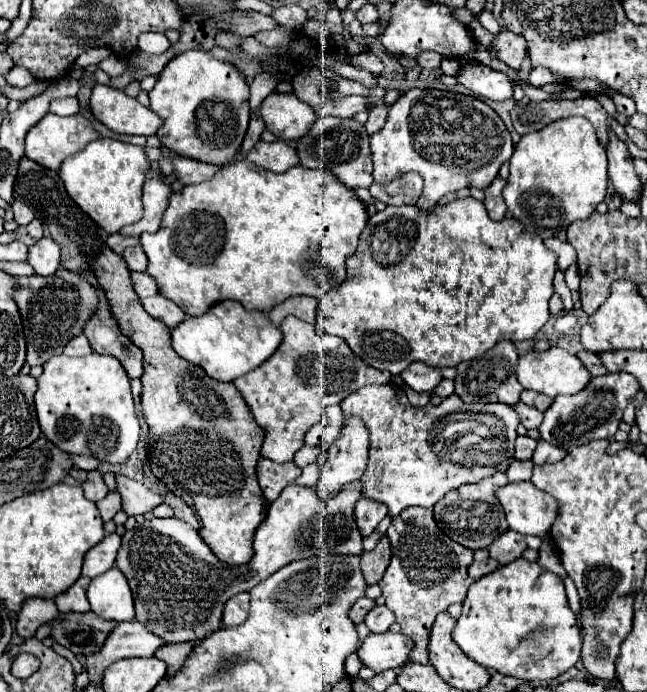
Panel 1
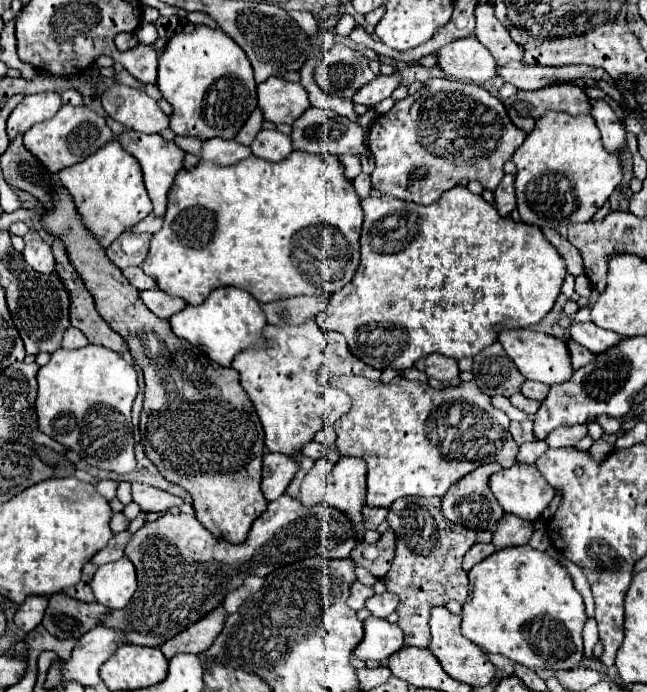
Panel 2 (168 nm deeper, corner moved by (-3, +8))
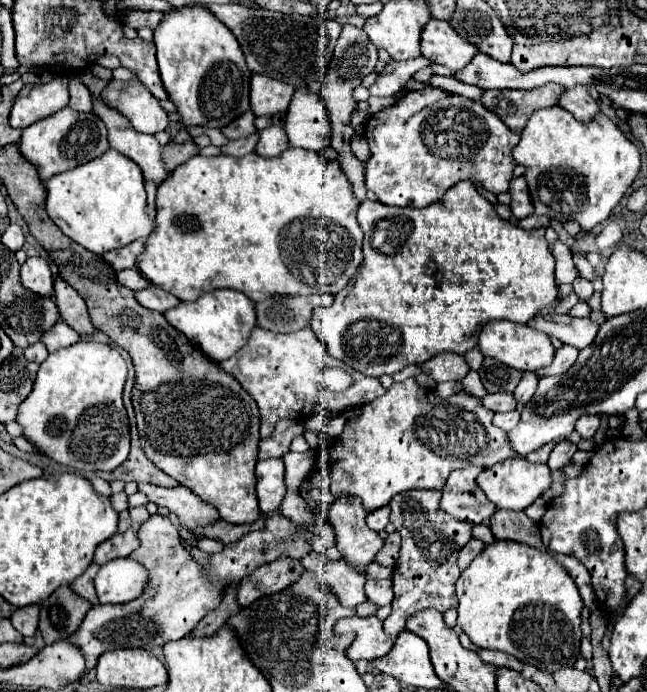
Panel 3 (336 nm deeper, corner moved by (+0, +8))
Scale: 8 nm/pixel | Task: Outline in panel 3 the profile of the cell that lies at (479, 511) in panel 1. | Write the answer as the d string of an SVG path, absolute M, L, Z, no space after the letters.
M465 467L463 471L453 471L443 487L441 509L461 521L483 523L495 513L495 505L477 487L475 477L483 467Z

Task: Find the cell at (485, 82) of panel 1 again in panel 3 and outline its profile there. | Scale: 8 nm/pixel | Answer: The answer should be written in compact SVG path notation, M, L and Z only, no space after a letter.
M431 19L421 31L421 55L431 63L439 63L449 69L463 69L475 53L477 49L457 35L447 21Z

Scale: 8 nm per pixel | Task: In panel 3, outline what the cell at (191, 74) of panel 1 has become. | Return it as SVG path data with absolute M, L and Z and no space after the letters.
M185 5L171 9L155 27L153 43L157 45L163 85L169 99L177 105L183 125L209 125L221 129L249 111L251 71L247 69L243 51L235 35L231 35L207 7Z

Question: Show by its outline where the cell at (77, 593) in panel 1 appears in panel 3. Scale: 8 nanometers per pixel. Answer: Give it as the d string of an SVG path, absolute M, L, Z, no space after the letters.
M91 563L89 569L87 569L81 577L77 577L77 579L71 583L71 589L73 589L77 595L81 595L83 599L91 601L93 605L99 603L97 593L95 593L95 585L93 585L93 579L95 579L97 571L99 571L99 565L97 565L97 563Z

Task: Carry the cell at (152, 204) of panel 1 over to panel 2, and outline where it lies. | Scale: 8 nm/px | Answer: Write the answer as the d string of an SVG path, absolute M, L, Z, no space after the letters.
M128 131L128 133L122 133L120 137L120 143L122 147L134 155L142 167L142 173L144 173L144 183L146 183L146 189L148 189L148 195L150 195L150 201L154 203L154 211L152 215L154 217L162 217L166 213L166 195L170 191L170 185L174 183L174 177L176 173L184 167L184 151L174 143L174 141L166 141L162 139L160 135L146 135L146 133L136 133L136 131Z

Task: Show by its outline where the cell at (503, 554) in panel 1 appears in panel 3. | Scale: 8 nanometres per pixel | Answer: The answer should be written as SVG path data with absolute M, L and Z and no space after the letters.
M497 509L495 515L491 515L491 531L495 539L509 539L517 543L531 545L535 549L543 549L539 525L531 521L525 511L503 511Z

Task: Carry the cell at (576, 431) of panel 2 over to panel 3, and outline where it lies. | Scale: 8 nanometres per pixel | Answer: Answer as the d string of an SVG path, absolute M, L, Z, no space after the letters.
M583 415L583 419L579 419L575 429L581 433L583 439L591 439L593 433L599 429L599 425L601 425L601 415Z

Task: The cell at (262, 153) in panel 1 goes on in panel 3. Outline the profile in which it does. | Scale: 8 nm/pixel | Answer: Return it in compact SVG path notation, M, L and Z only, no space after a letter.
M271 125L271 127L263 129L259 143L255 147L255 151L263 157L277 157L285 149L289 149L289 139L281 125Z

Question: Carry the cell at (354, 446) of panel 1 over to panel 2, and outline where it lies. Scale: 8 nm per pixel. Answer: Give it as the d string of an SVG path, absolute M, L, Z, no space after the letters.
M340 457L326 481L326 503L344 511L358 535L364 535L360 509L366 499L366 461L358 457Z

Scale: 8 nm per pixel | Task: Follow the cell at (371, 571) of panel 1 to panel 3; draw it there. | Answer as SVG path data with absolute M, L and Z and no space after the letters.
M395 531L395 533L391 533L387 537L387 541L385 541L383 549L377 553L375 561L379 565L383 565L383 567L393 569L395 563L397 563L397 559L399 559L399 547L401 547L401 535L399 535L399 531Z

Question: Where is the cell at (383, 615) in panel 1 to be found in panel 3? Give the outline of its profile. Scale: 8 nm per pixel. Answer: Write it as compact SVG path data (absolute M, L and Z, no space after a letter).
M367 579L365 593L367 593L367 599L373 601L373 603L377 603L379 607L389 605L391 599L393 599L391 579Z

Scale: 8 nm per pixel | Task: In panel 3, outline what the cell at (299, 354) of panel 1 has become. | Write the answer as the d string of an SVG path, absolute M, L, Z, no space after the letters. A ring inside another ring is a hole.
M255 327L251 331L251 337L243 349L239 349L231 359L223 359L219 363L227 373L231 373L257 401L257 407L261 411L261 435L267 437L273 433L273 427L279 419L293 419L293 421L305 421L313 415L315 405L323 403L329 405L329 411L339 415L347 407L361 407L369 403L371 399L377 399L385 393L383 385L375 377L367 377L345 363L339 363L333 359L323 343L315 339L315 333L311 327L305 327L295 333L271 333L267 329ZM325 367L341 367L351 377L353 383L343 393L331 393L325 389L321 381L321 373Z

